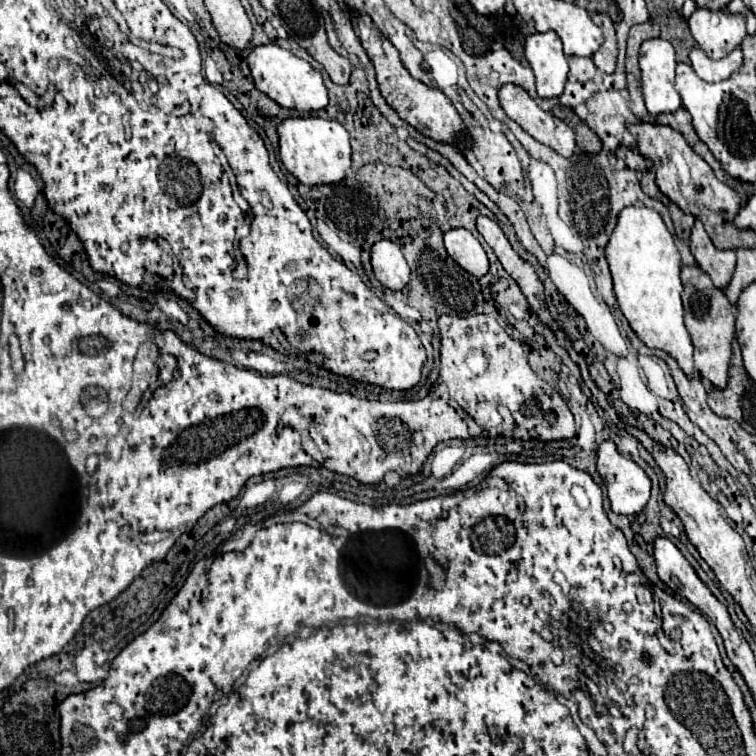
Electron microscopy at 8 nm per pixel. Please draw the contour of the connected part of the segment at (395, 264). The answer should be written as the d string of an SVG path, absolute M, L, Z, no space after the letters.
M378 241L372 247L372 269L376 279L392 289L400 291L410 283L410 267L398 245L392 241Z

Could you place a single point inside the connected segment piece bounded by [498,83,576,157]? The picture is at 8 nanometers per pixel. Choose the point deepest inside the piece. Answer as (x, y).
(550, 130)

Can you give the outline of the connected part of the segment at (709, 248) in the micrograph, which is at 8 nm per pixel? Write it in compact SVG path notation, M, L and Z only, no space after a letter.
M696 219L692 227L690 249L692 249L692 255L696 257L698 267L710 275L716 287L724 289L728 285L728 279L732 279L732 271L736 265L736 253L732 249L716 249L708 233L704 231L700 219Z

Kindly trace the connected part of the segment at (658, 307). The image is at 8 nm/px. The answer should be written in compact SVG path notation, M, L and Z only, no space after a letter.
M646 205L624 207L618 213L618 223L606 245L606 259L614 279L614 295L618 299L618 307L628 319L630 327L648 347L664 349L678 361L686 375L692 375L694 347L684 327L684 311L680 299L680 253L658 211Z

